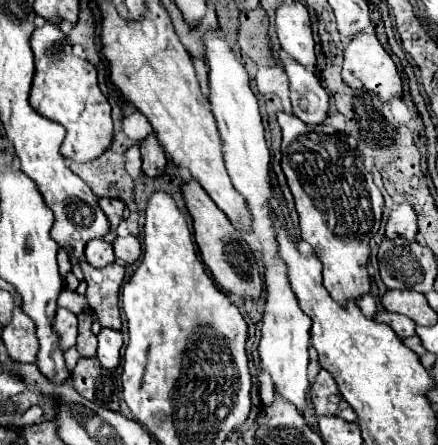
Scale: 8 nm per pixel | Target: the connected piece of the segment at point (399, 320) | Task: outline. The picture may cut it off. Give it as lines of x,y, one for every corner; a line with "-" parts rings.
388,311
376,313
376,315
374,315
374,321
392,327
392,331
394,331
400,339
406,339
406,337
414,335
414,327
416,327
416,325
412,323
412,319
408,319
408,317
404,317
404,315
398,315
398,313
388,313

